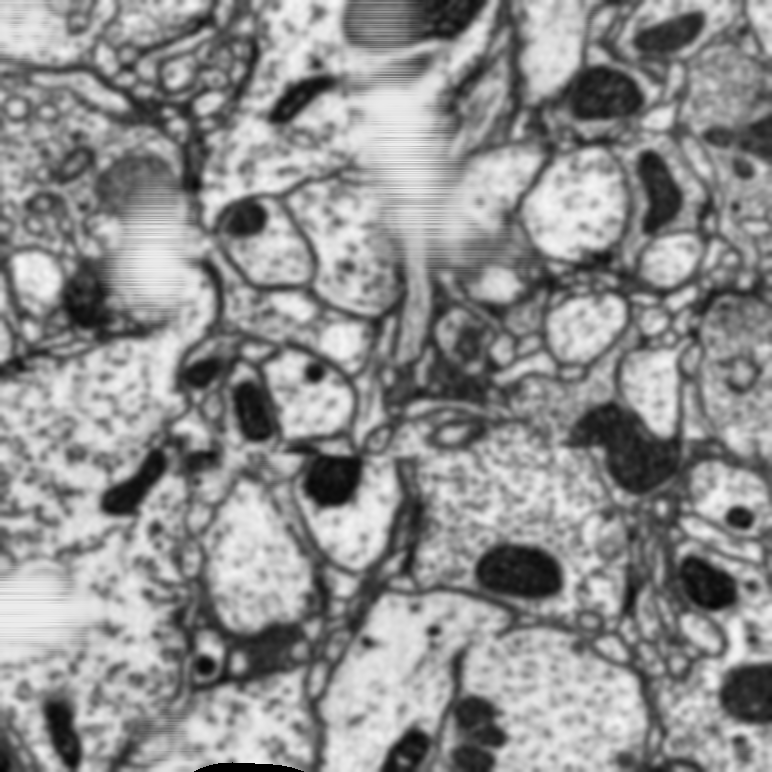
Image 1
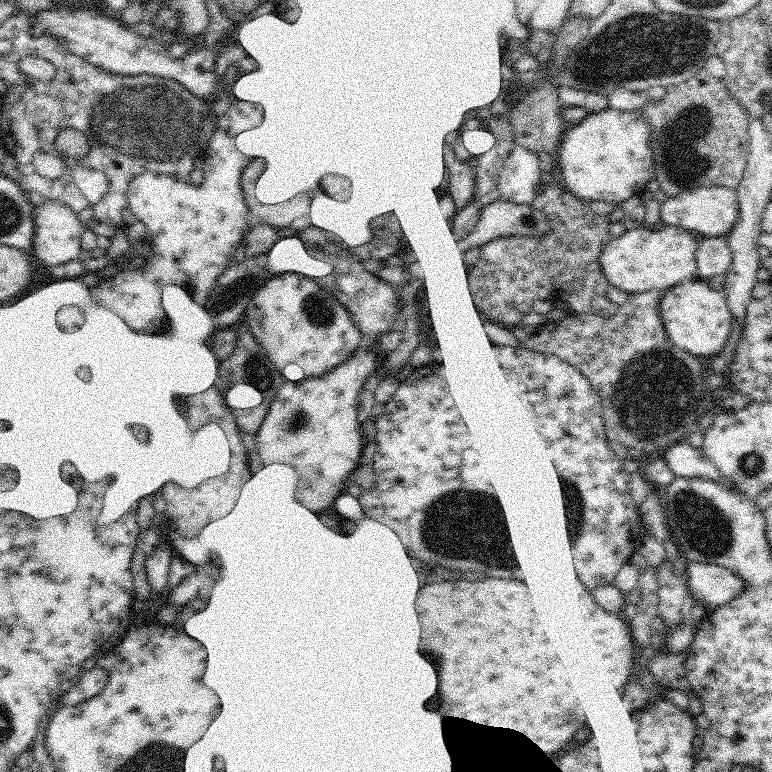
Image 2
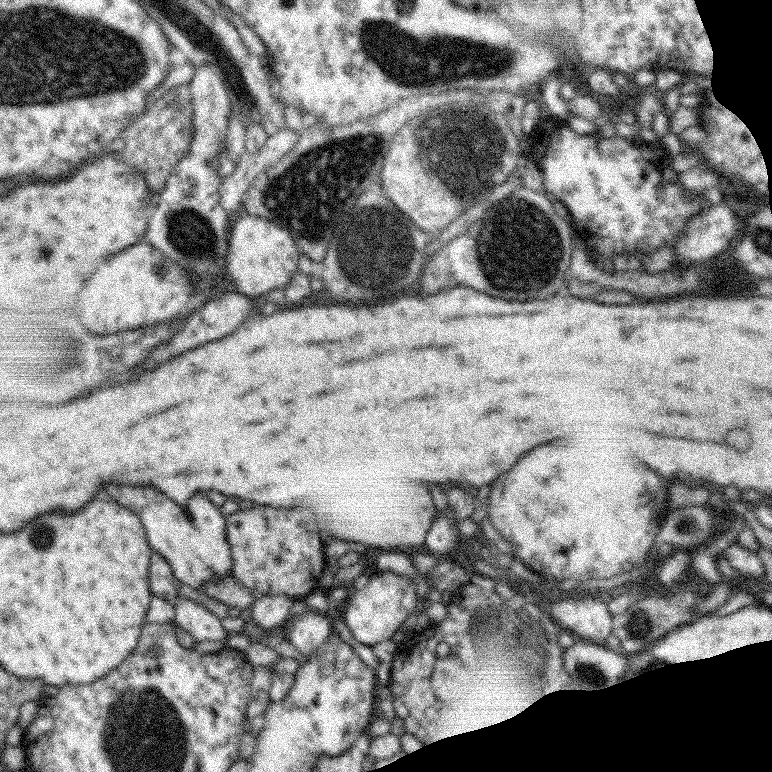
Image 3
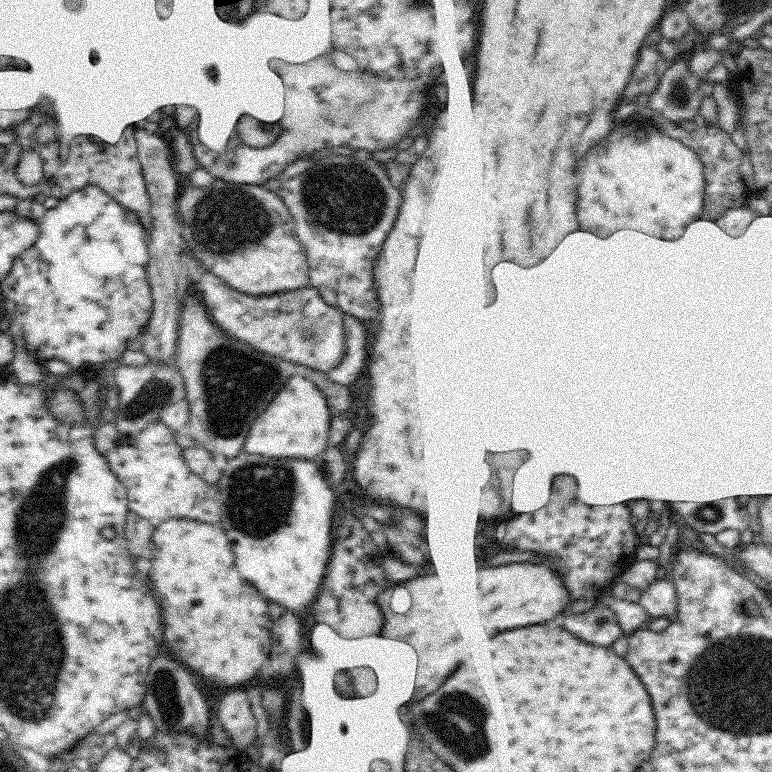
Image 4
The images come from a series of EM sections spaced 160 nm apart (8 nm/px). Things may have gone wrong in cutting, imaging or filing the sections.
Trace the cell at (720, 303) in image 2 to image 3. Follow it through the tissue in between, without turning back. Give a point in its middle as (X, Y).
(376, 614)

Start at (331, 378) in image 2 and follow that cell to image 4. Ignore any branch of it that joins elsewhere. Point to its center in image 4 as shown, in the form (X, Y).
(275, 512)

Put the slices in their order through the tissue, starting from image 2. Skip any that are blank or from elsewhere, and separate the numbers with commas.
2, 1, 4, 3

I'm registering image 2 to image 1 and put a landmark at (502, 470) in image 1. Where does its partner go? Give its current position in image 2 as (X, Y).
(456, 424)

